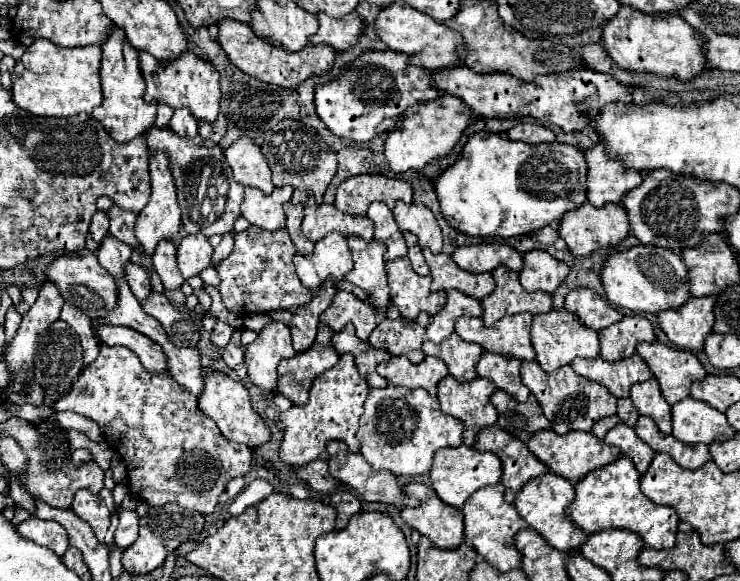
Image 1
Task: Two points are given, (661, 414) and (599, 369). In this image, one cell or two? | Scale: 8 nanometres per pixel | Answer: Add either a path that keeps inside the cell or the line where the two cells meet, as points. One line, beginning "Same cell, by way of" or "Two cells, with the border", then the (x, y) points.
Two cells, with the border (630, 397), (630, 390), (632, 384), (637, 384), (638, 382), (645, 382), (646, 380), (651, 380), (652, 378), (655, 378)

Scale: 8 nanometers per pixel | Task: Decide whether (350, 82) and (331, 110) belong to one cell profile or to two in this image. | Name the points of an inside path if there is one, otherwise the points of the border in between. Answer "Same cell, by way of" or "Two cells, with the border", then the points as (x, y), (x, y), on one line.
Same cell, by way of (340, 97), (332, 108)

